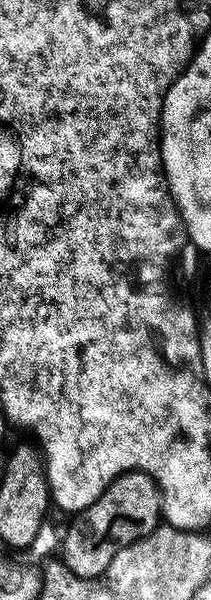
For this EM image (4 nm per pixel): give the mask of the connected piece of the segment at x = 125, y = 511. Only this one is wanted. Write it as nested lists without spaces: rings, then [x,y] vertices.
[[[126,471],[115,479],[108,488],[94,501],[94,505],[83,508],[80,515],[68,527],[68,532],[64,535],[64,555],[62,562],[70,568],[74,574],[83,579],[96,579],[118,557],[126,545],[146,537],[157,526],[162,523],[162,496],[160,488],[144,471]]]

